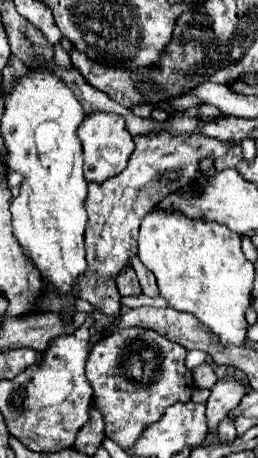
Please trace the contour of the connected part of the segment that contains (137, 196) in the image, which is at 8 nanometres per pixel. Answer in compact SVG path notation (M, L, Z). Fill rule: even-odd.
M153 134L153 136L135 136L135 150L129 156L127 168L109 178L105 184L89 184L89 194L85 200L87 210L87 232L85 232L85 250L87 250L87 270L77 280L77 296L91 302L103 314L117 314L121 310L121 296L115 284L115 278L121 270L131 268L131 258L137 256L137 232L143 216L163 200L169 190L177 184L187 184L199 174L199 160L207 154L223 156L231 146L221 144L219 140L193 134L189 138L171 136L171 134ZM161 172L179 172L181 180L169 182L161 178Z

